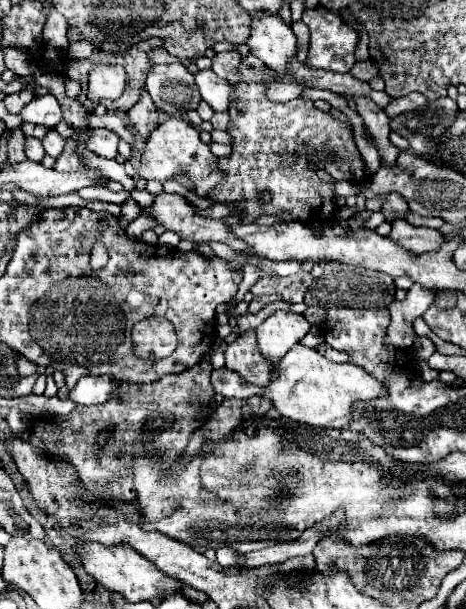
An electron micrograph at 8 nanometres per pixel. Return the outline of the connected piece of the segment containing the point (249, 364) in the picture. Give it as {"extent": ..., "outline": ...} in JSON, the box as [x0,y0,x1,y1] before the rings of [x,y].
{"extent":[226,328,270,386],"outline":[[[254,328],[240,334],[234,342],[228,344],[226,368],[238,372],[244,382],[266,386],[270,382],[270,366],[258,352],[258,340]]]}

